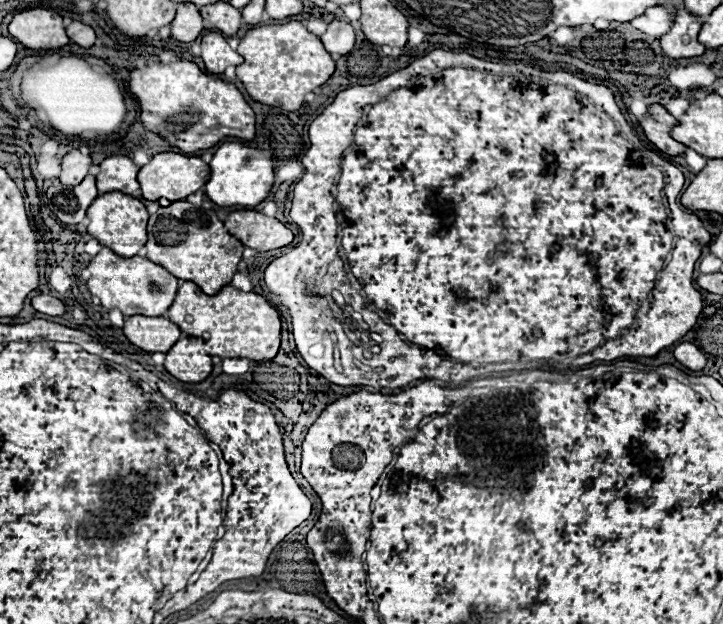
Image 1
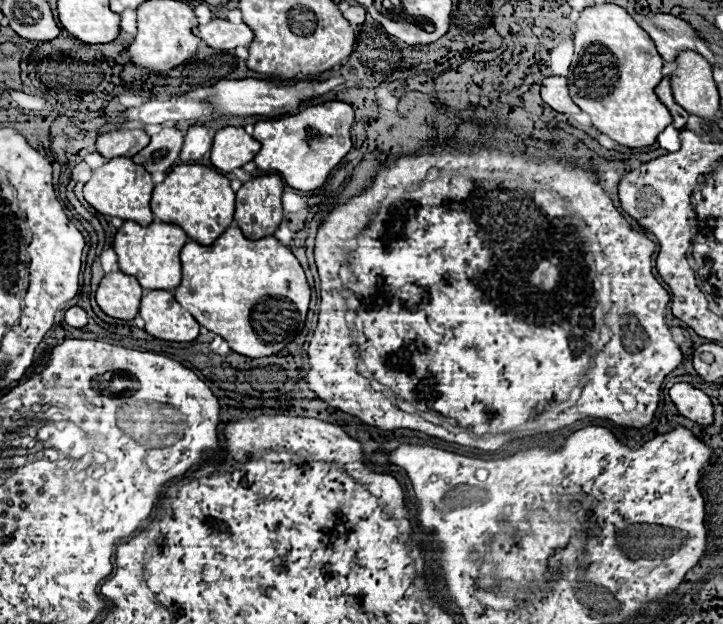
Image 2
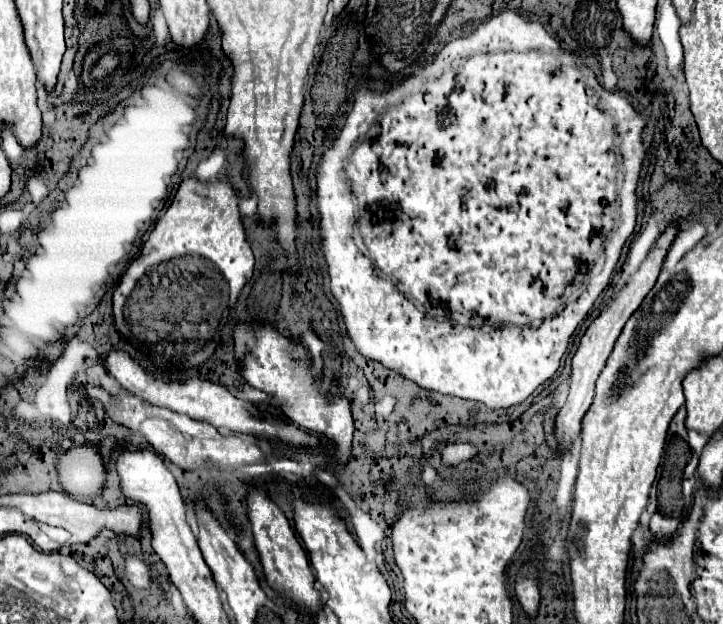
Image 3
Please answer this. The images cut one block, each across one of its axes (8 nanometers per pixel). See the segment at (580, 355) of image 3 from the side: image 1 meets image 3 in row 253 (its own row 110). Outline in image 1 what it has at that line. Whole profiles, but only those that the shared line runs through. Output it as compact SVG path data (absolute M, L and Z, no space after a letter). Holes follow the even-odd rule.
M652 104L648 108L648 114L638 120L646 138L662 152L670 156L680 156L686 152L686 146L670 138L670 130L678 124L678 120L660 104Z

